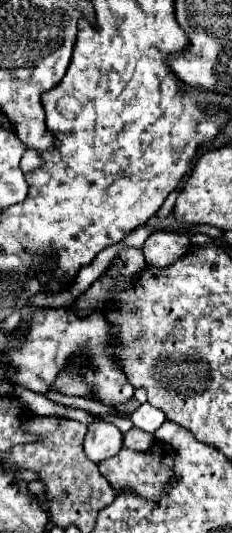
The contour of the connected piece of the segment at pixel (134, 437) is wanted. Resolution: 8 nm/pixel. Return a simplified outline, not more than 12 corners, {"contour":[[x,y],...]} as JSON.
{"contour":[[133,428],[123,438],[123,446],[149,450],[155,442],[153,434]]}

